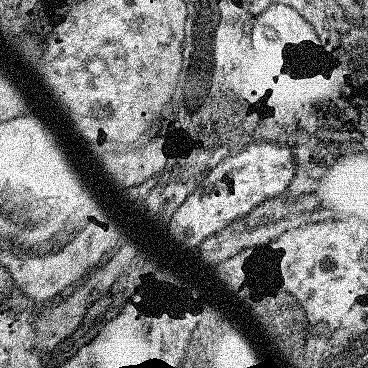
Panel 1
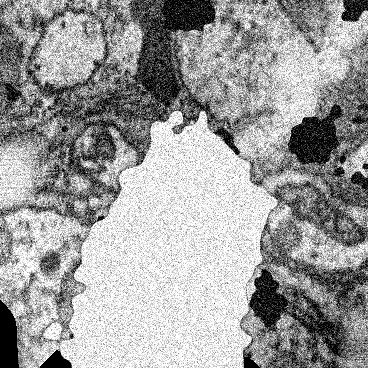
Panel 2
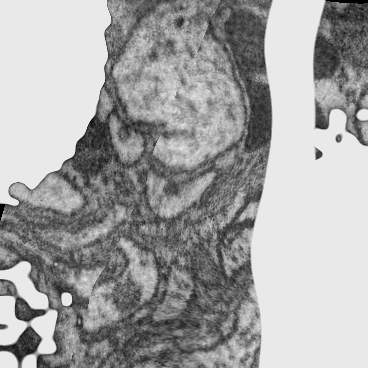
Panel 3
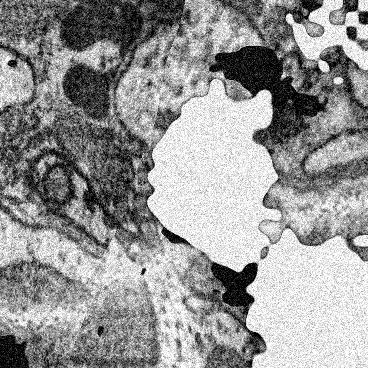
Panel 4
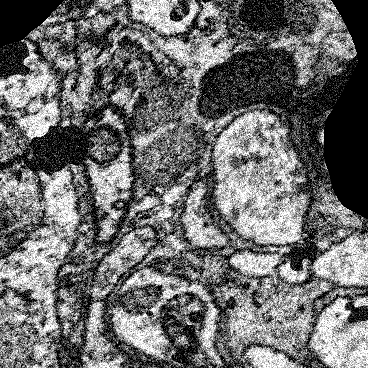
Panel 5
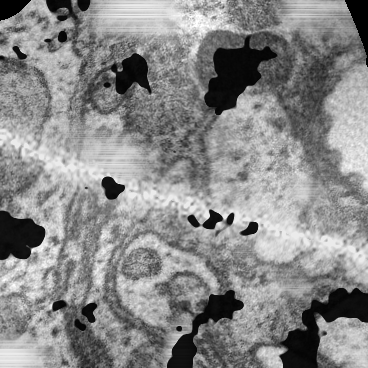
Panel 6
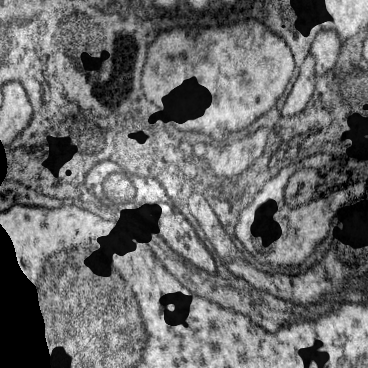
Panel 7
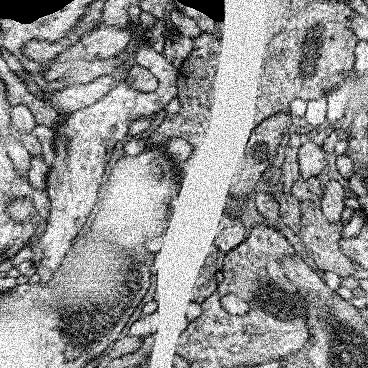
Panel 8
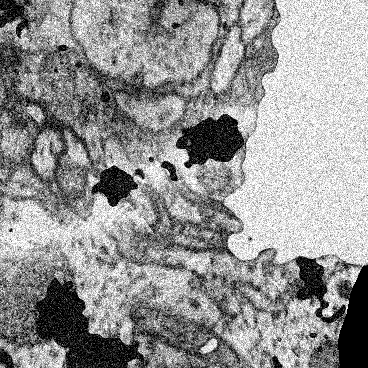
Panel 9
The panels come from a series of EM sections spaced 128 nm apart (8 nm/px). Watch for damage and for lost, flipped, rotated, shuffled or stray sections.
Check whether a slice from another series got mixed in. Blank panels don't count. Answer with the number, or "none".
8

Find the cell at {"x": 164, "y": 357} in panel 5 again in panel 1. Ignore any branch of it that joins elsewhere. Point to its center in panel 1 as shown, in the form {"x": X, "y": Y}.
{"x": 81, "y": 254}

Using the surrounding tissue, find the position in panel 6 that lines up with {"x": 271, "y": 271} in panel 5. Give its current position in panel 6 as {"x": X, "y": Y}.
{"x": 279, "y": 262}

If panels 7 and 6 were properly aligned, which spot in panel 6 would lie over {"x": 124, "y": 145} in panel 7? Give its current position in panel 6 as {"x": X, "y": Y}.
{"x": 164, "y": 89}

